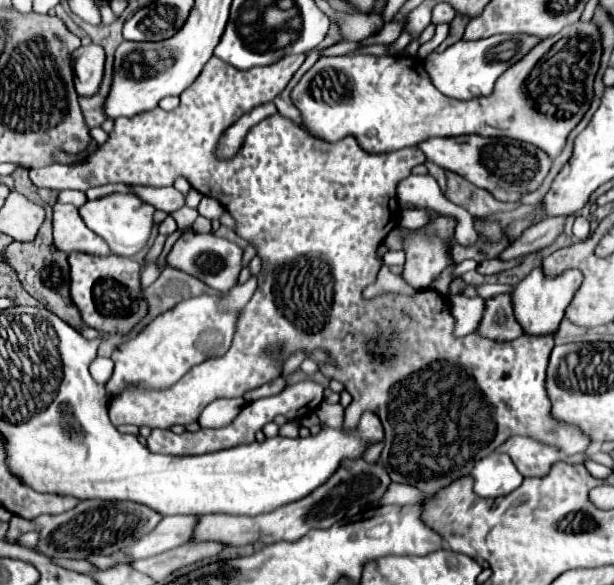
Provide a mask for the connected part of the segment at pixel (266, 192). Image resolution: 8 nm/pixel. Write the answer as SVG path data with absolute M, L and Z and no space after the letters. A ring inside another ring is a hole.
M289 55L265 67L237 71L213 57L203 67L201 75L181 93L181 105L177 109L163 111L155 107L135 117L119 117L115 119L109 139L103 145L97 145L93 155L87 155L83 161L73 165L51 165L29 171L29 177L37 187L57 191L87 191L89 187L107 183L169 187L177 177L183 177L195 191L217 199L229 211L235 219L233 231L251 243L259 259L263 259L257 275L257 291L241 309L241 319L237 319L237 331L229 351L221 357L211 357L195 365L165 391L127 387L109 403L111 423L131 423L137 427L147 425L151 429L171 429L177 423L195 423L209 403L223 397L243 397L243 393L279 377L275 361L265 355L269 345L283 347L287 355L301 347L307 353L321 347L327 349L335 361L335 365L321 367L323 375L341 381L353 397L345 415L359 417L365 411L373 411L381 419L385 429L381 463L395 483L407 483L431 495L455 479L469 475L471 465L493 453L513 435L525 435L541 443L549 443L551 447L557 447L561 455L585 451L589 437L577 427L557 423L549 413L551 401L545 391L545 369L555 345L551 337L521 335L509 343L497 343L477 337L475 333L467 337L453 337L449 305L441 295L429 289L419 291L413 297L381 295L369 301L363 299L363 289L375 281L383 264L377 257L377 247L385 235L399 225L401 207L395 193L397 183L409 177L415 165L425 163L421 149L409 147L391 153L367 153L353 137L345 137L337 143L325 143L307 135L291 119L275 113L251 127L243 147L233 159L219 161L215 157L215 145L223 131L253 107L264 104L266 96L280 94L303 61L305 55Z

